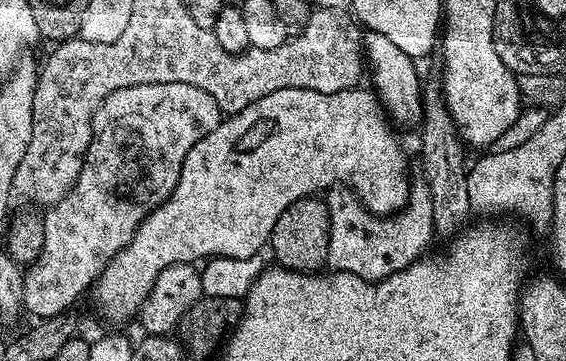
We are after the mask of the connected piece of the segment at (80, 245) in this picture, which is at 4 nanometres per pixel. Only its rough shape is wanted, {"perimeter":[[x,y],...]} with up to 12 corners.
{"perimeter":[[188,82],[104,98],[72,190],[45,213],[22,308],[71,311],[188,150],[220,126]]}

